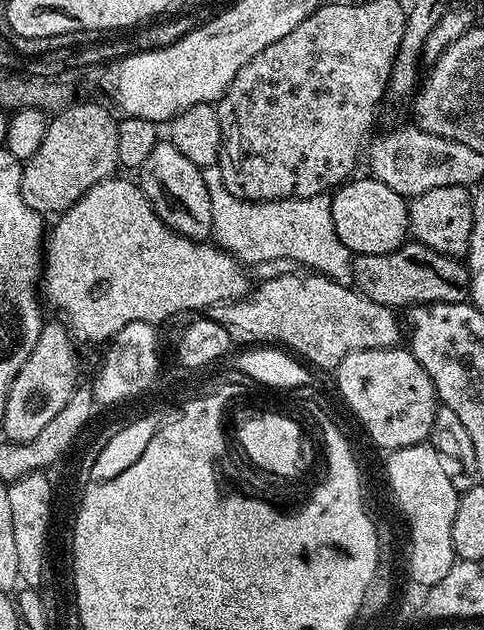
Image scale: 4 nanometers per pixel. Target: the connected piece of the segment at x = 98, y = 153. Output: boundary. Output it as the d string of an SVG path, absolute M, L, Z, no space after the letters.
M77 102L62 107L48 121L41 148L37 148L31 159L23 163L21 200L44 216L58 216L64 210L73 208L73 204L77 204L77 200L93 188L93 184L112 177L119 166L119 123L116 115L111 115L105 107L95 102Z

